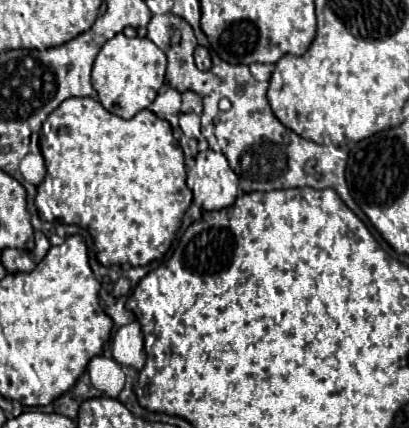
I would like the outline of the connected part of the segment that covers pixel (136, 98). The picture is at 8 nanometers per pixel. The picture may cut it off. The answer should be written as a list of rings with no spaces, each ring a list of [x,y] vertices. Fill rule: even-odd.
[[[117,33],[101,47],[93,63],[91,83],[99,95],[101,105],[107,111],[123,119],[131,119],[141,109],[147,109],[157,97],[157,91],[165,81],[165,67],[167,67],[165,53],[153,41],[149,41],[147,37],[129,39],[123,33]]]

